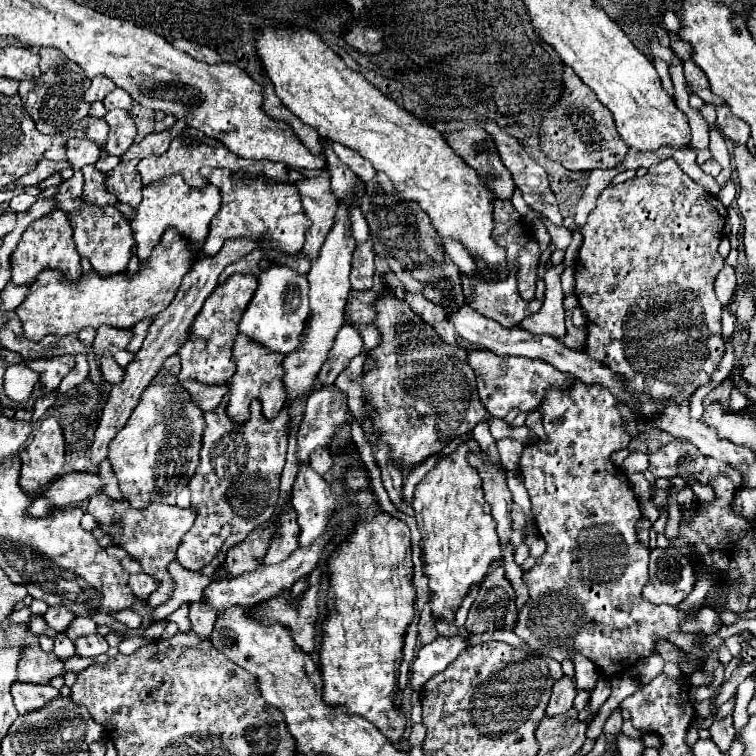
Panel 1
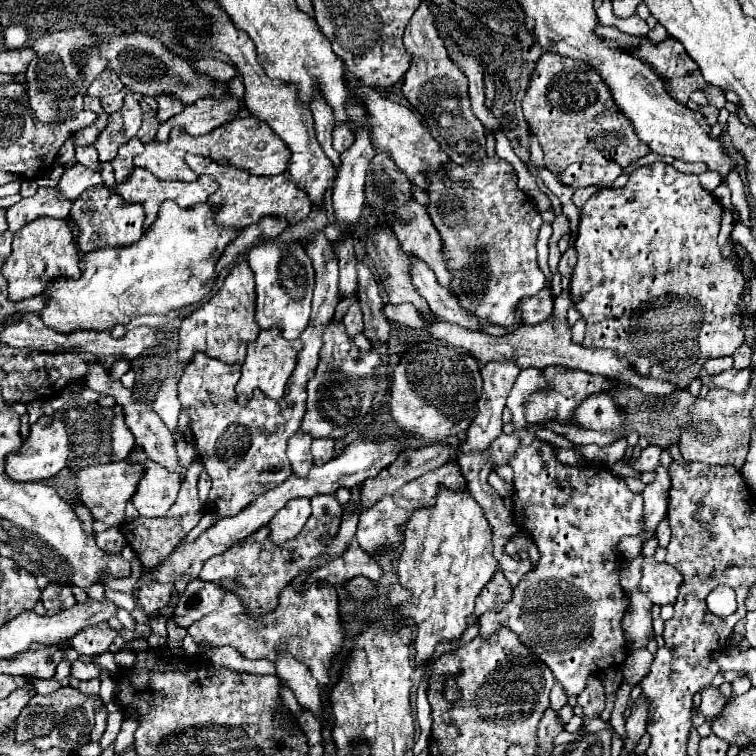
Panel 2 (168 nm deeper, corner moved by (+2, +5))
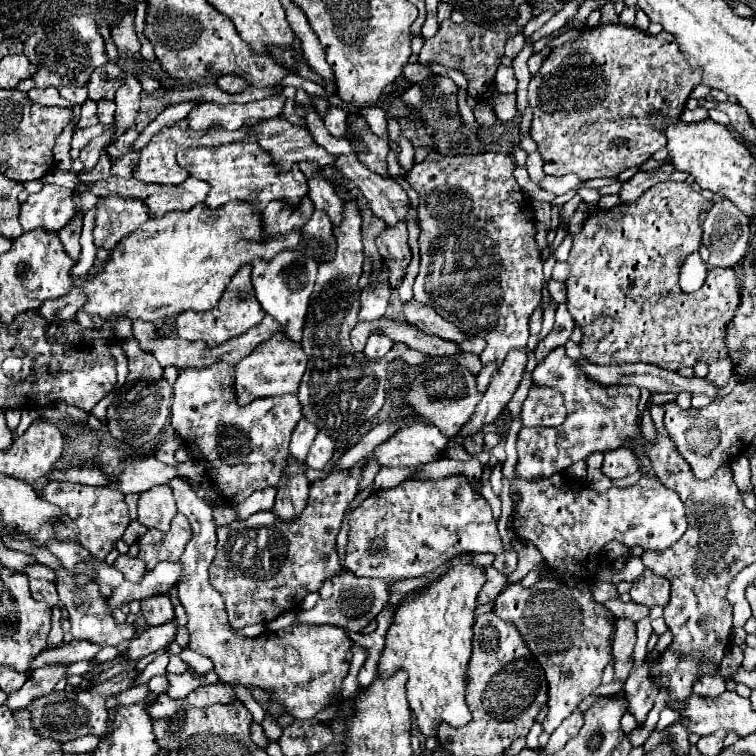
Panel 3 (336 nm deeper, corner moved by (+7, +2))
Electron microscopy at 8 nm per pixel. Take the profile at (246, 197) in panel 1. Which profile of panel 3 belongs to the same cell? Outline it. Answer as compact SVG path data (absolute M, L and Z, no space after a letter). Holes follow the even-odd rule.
M244 137L234 143L216 145L216 147L194 147L194 149L180 149L178 151L178 165L184 167L192 177L204 179L210 185L210 193L206 197L206 205L216 209L232 199L242 199L254 205L256 211L262 211L270 201L286 199L290 203L298 203L306 193L306 177L298 165L290 171L282 171L274 167L274 161L268 151L258 145L256 137Z

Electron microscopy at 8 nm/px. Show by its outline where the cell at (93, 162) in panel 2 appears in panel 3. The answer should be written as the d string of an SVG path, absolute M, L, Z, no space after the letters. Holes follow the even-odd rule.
M96 123L96 125L92 125L92 127L86 127L86 129L76 127L76 129L74 129L74 137L72 137L72 147L74 147L74 149L84 149L84 147L86 147L94 137L98 137L102 131L104 131L104 125L100 125L100 123Z

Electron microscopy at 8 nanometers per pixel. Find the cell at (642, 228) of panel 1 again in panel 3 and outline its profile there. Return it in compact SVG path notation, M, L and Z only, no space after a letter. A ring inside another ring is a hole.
M666 181L666 183L658 183L654 187L650 187L636 203L630 203L630 205L616 205L614 209L608 209L608 211L594 211L590 213L592 217L584 223L582 231L574 235L574 243L572 243L572 249L570 249L570 257L568 257L568 265L570 265L570 275L566 279L566 291L568 291L568 311L570 315L574 317L576 325L582 329L584 337L582 337L582 353L584 357L588 357L590 363L598 363L598 365L624 365L624 363L630 363L630 361L646 361L650 365L658 365L662 369L674 369L678 371L680 367L694 367L697 363L704 362L714 363L714 361L720 361L720 359L726 359L726 343L724 343L724 337L726 337L726 325L730 323L730 319L734 317L734 311L738 309L738 303L740 303L740 297L738 297L738 281L736 281L736 273L734 269L730 267L718 267L718 269L710 269L708 271L708 277L706 277L706 283L696 291L696 293L684 293L680 291L680 285L678 285L678 275L680 275L680 265L686 261L686 257L694 251L700 249L700 237L702 237L702 227L700 227L700 215L702 213L708 213L712 209L712 199L704 199L696 189L692 189L690 183L678 183L678 181ZM596 343L602 343L602 349L600 349L600 357L598 357L598 351L596 351Z

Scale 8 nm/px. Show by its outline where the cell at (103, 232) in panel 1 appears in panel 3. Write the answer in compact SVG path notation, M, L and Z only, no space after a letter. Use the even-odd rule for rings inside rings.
M102 197L96 203L96 227L94 243L100 249L114 249L124 237L128 237L148 215L148 207L140 199Z

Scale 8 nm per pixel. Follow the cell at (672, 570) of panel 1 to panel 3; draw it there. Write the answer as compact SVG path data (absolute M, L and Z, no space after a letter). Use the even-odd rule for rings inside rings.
M644 569L644 573L632 583L630 597L634 603L646 607L654 607L654 605L666 607L666 601L670 601L670 581L652 573L650 569Z

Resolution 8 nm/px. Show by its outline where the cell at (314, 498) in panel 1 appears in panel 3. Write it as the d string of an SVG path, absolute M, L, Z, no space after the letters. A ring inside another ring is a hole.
M302 417L298 421L298 425L296 425L294 433L292 433L292 441L290 441L290 453L294 455L296 461L302 461L304 463L306 453L308 453L308 449L312 445L316 433L318 433L316 425L310 423L310 421L306 421L306 417Z

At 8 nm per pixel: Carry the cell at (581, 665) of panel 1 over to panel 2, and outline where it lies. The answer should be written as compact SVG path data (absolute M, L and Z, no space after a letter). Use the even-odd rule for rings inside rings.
M591 676L587 678L587 688L577 696L577 704L587 710L587 714L591 718L599 716L603 706L605 706L605 692L603 692L603 684L599 680L599 676Z

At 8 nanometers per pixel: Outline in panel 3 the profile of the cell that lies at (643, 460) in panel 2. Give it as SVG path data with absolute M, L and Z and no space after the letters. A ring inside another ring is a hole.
M616 449L616 451L608 451L604 455L602 473L608 479L626 477L626 475L632 475L636 471L638 471L638 461L630 449Z

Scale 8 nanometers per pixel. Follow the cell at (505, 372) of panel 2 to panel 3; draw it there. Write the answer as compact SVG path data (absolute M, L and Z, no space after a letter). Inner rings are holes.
M430 151L426 159L414 165L406 177L418 193L420 219L420 273L414 283L414 299L432 307L454 323L462 333L482 337L488 345L482 351L482 373L476 377L478 391L486 391L490 373L502 365L510 349L526 347L528 319L542 301L542 257L534 241L534 213L528 197L514 179L514 157L506 153L478 155L442 155Z

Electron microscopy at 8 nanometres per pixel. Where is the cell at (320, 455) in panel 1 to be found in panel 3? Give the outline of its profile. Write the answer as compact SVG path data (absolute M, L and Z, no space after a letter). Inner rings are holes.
M318 433L308 451L306 465L312 469L324 469L330 463L332 455L334 455L334 441L326 433Z

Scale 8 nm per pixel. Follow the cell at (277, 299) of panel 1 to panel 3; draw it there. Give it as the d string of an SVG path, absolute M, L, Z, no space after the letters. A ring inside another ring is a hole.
M284 251L280 255L276 255L272 261L254 261L252 263L252 285L256 291L256 297L262 305L262 309L272 315L280 325L286 327L286 335L290 337L290 341L300 343L302 339L302 327L304 327L304 319L306 319L306 309L308 309L308 301L314 289L314 281L316 281L316 261L306 255L306 253L292 253L292 251Z

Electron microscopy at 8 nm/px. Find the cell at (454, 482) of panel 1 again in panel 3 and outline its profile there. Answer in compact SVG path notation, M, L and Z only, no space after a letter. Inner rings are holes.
M454 557L452 569L438 581L426 585L410 601L394 613L394 621L386 635L386 647L378 663L378 675L388 679L396 671L406 671L406 691L410 711L424 737L436 737L442 723L462 727L472 719L466 705L464 689L468 679L468 661L472 655L472 625L476 597L486 581L484 569L470 565L472 557Z

